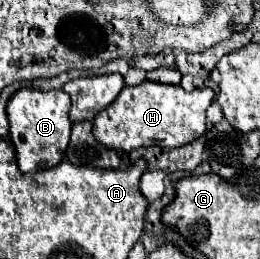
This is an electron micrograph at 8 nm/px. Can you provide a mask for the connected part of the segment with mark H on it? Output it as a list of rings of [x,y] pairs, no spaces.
[[[143,81],[143,83],[133,85],[133,87],[125,85],[123,91],[117,95],[117,99],[95,115],[93,135],[107,149],[125,151],[125,153],[133,151],[137,147],[149,147],[149,145],[183,147],[183,145],[195,141],[195,137],[203,135],[203,131],[205,131],[205,111],[211,105],[211,101],[213,101],[211,89],[193,89],[189,93],[179,85],[175,87],[175,85],[163,85],[163,83],[153,83],[153,81]]]

